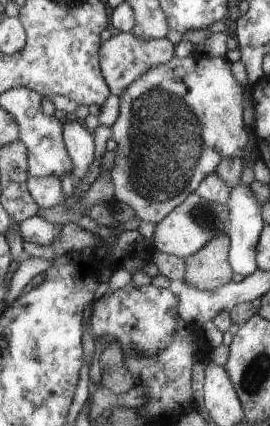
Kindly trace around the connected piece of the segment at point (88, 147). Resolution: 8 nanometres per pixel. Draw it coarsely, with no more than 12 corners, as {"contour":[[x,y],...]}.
{"contour":[[66,122],[74,185],[94,161],[94,133]]}

